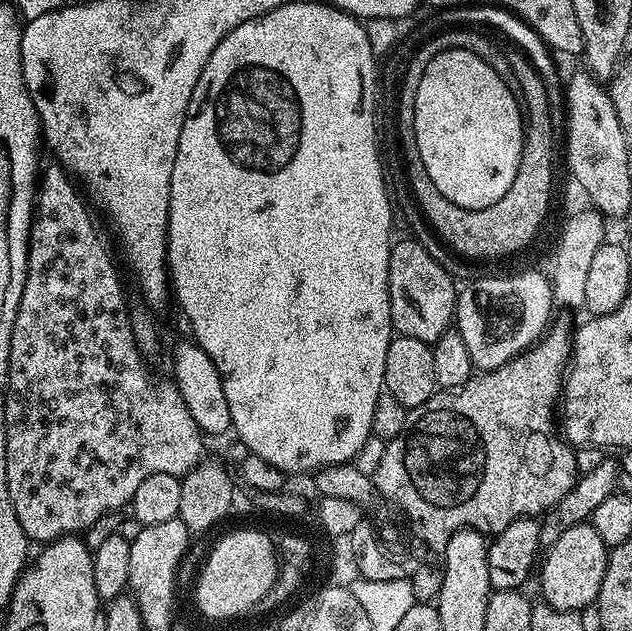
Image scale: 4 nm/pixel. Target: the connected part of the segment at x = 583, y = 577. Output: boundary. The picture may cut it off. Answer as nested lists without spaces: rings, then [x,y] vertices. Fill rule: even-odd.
[[[589,523],[569,527],[546,550],[541,561],[539,585],[543,588],[542,600],[563,612],[583,611],[586,605],[594,606],[599,599],[599,588],[605,575],[609,550],[601,543],[601,535]]]

